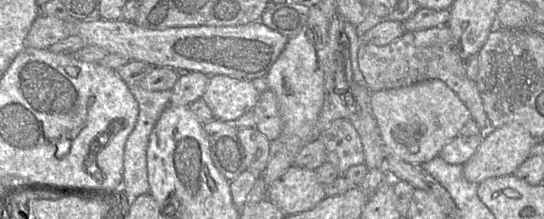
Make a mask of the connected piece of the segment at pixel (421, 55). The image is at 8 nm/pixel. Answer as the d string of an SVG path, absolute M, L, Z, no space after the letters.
M447 25L405 32L384 46L361 44L358 50L358 64L371 93L406 87L424 80L439 79L457 94L470 111L472 120L482 131L491 129L477 84L468 78L466 63L459 55Z

